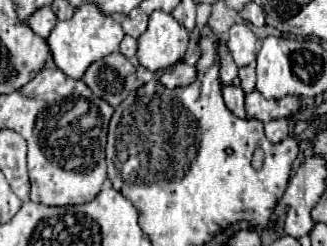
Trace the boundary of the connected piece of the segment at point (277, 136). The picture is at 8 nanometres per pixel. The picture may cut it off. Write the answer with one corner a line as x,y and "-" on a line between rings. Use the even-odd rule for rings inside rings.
277,118
265,124
265,136
269,142
281,142
289,134
289,120
287,118

